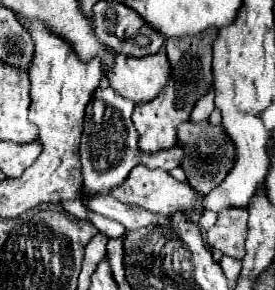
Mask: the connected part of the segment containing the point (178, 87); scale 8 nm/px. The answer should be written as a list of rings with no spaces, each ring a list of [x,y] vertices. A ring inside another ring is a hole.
[[[206,29],[206,33],[200,33],[198,37],[174,37],[166,39],[164,49],[170,61],[170,81],[166,89],[154,101],[134,105],[132,121],[136,131],[140,133],[138,145],[140,149],[146,149],[150,153],[172,149],[176,143],[176,127],[190,119],[190,113],[212,87],[212,41],[216,39],[216,29]]]

